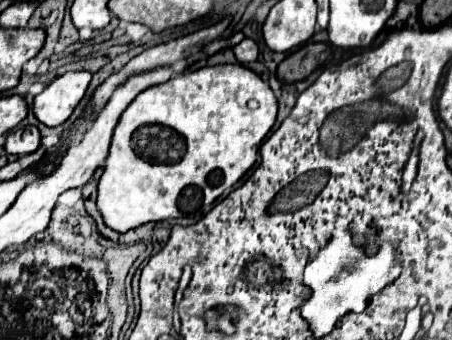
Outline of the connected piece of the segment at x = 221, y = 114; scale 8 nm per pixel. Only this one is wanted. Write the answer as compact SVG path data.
M241 64L207 66L183 72L165 84L143 90L121 114L97 184L97 208L103 222L125 234L149 222L207 212L255 164L259 146L277 118L277 98L269 84Z

